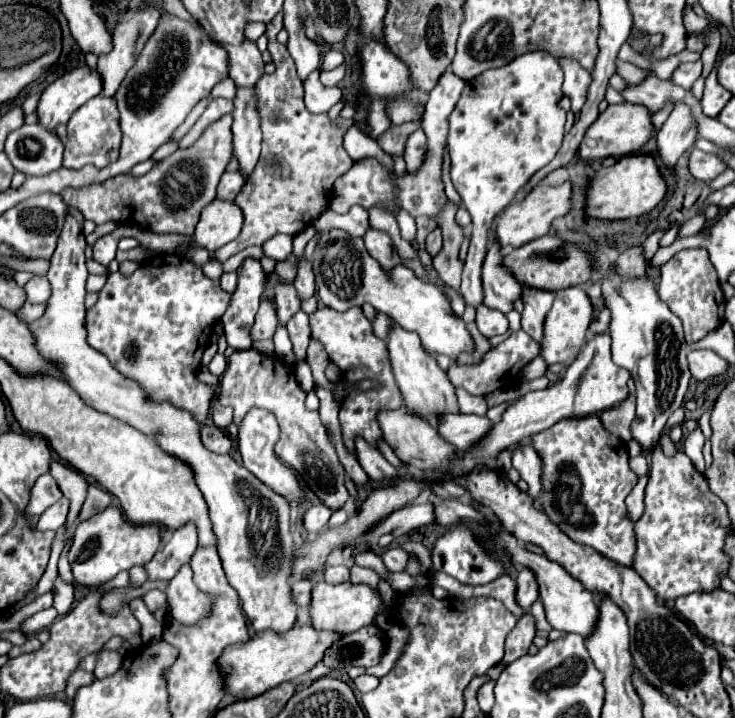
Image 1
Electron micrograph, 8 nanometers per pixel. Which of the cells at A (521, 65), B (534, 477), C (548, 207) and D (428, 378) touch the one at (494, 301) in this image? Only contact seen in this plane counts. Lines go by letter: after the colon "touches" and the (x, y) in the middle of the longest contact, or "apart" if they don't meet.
A: touches (481, 271)
B: apart
C: touches (496, 242)
D: apart

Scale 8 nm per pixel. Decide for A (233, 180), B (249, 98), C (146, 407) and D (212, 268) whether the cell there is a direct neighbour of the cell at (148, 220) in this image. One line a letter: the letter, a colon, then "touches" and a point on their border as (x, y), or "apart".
A: touches (218, 183)
B: touches (232, 134)
C: touches (79, 211)
D: apart

